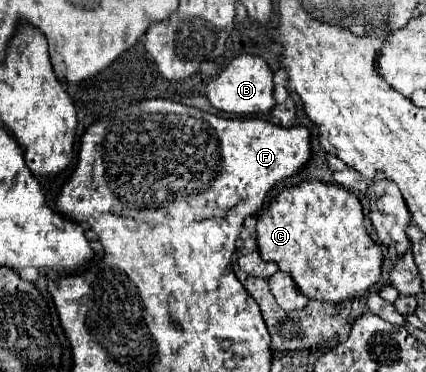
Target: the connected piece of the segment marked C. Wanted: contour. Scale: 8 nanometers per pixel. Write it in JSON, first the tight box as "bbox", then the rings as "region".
{"bbox":[258,181,382,303],"region":[[[304,181],[282,191],[270,203],[268,211],[258,219],[258,249],[264,261],[276,261],[280,271],[290,273],[298,289],[310,299],[322,303],[340,303],[362,297],[382,277],[382,247],[368,235],[364,227],[364,211],[358,197],[342,187],[326,185],[322,181]]]}

